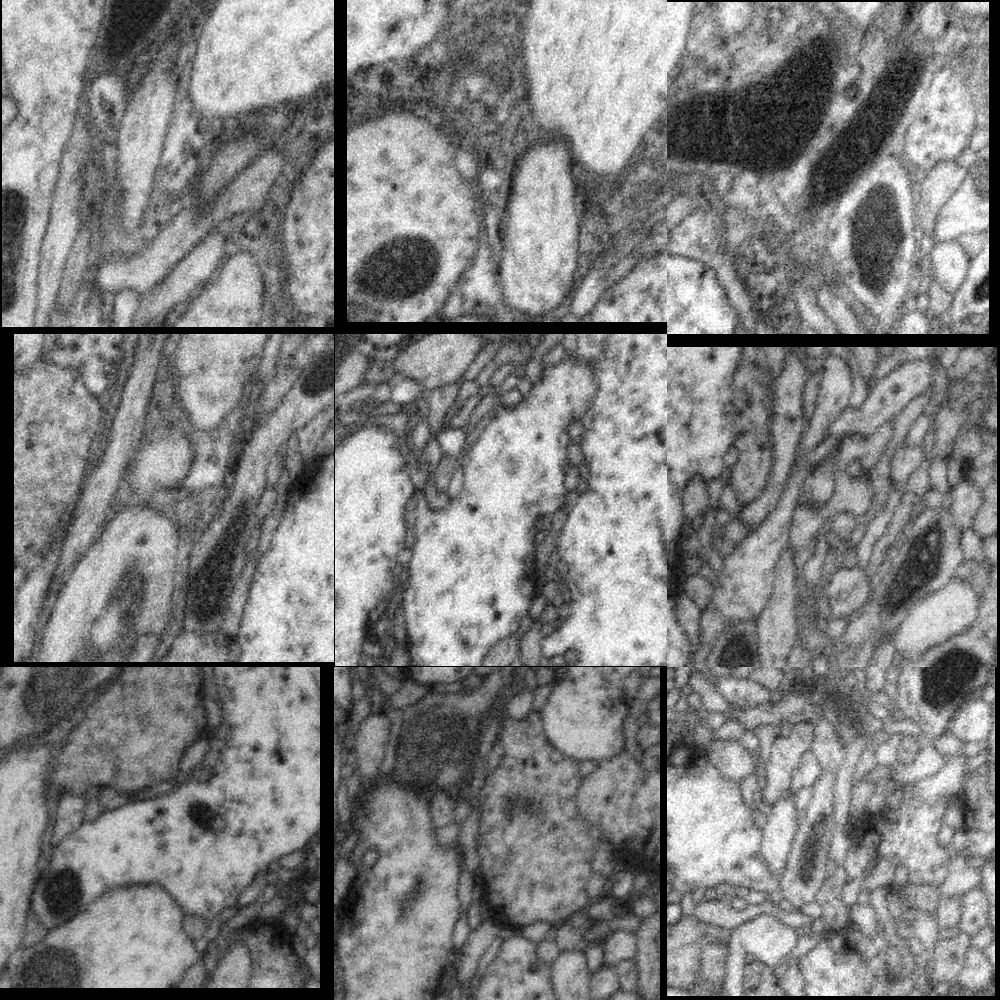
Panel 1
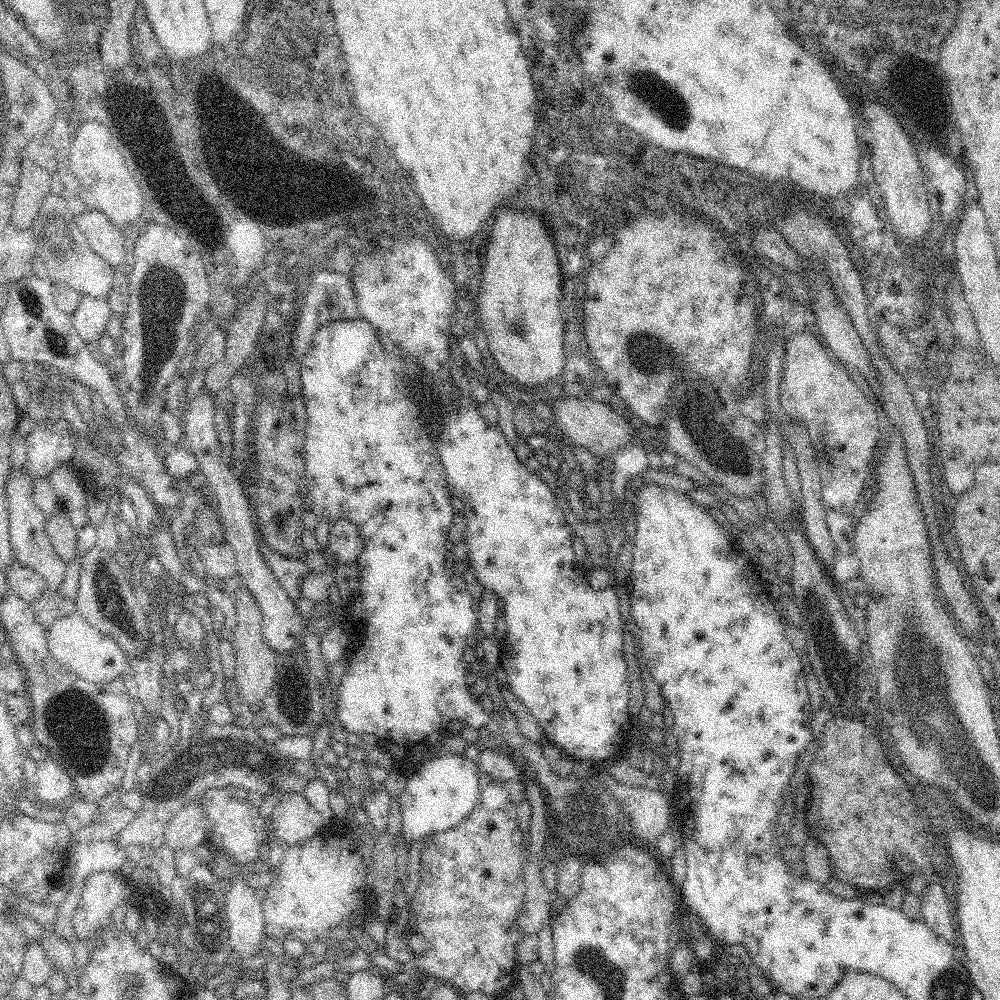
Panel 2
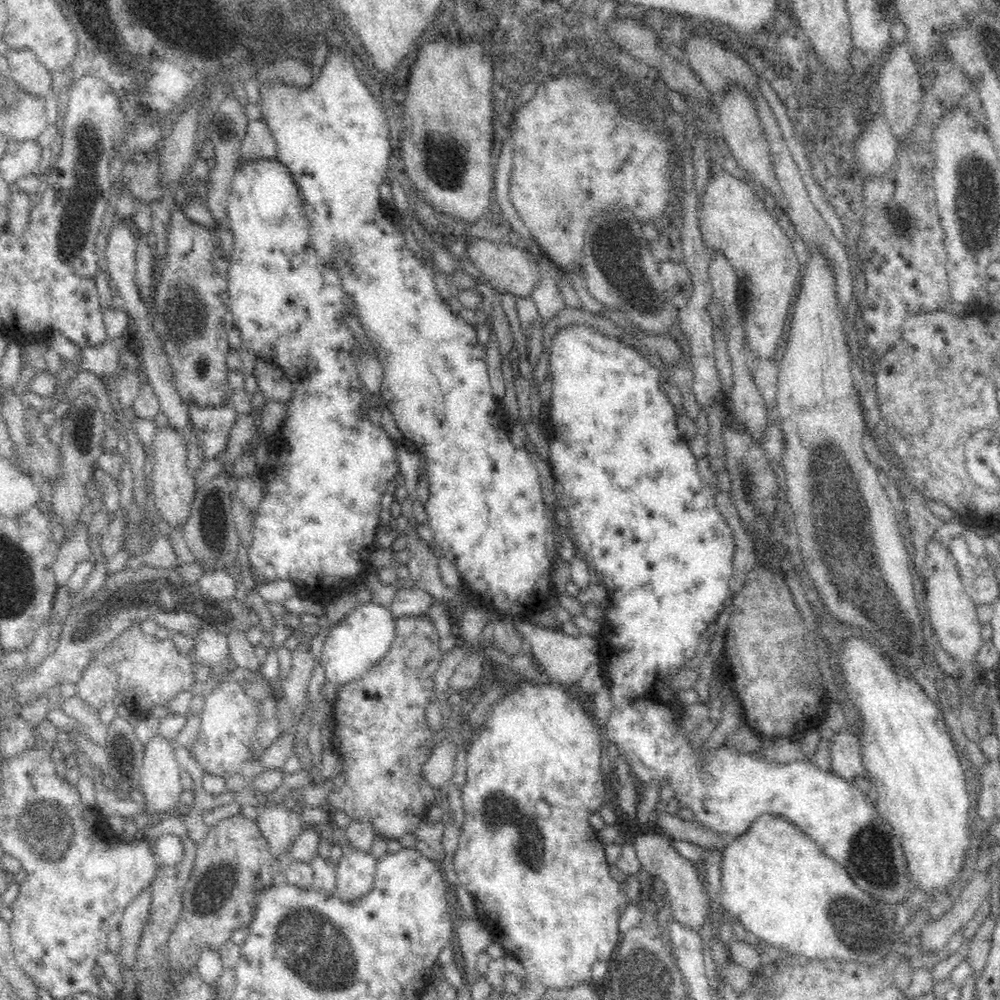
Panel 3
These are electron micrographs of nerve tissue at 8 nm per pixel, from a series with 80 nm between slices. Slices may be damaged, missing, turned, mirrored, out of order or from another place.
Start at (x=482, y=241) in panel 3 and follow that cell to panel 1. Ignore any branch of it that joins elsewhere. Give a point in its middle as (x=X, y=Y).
(x=437, y=360)

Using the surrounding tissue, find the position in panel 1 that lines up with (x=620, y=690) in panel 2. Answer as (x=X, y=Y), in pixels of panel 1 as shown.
(x=414, y=615)

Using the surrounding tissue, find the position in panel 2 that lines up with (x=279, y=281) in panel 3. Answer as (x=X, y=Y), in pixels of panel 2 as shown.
(x=355, y=439)

